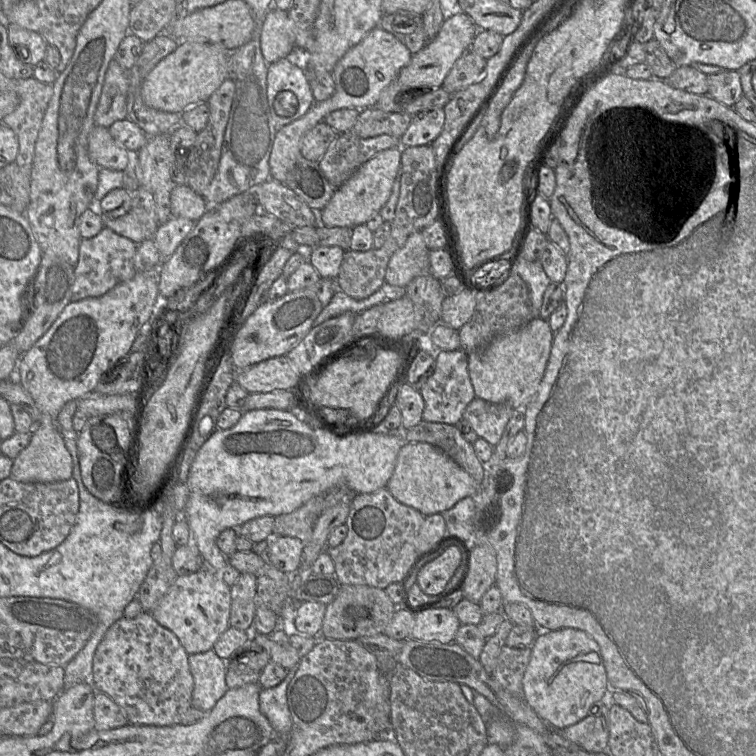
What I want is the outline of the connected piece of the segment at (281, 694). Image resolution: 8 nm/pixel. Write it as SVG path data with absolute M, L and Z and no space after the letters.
M299 664L288 670L285 679L275 687L262 689L259 694L261 713L271 726L284 738L292 729L292 718L287 702L287 688L298 670Z

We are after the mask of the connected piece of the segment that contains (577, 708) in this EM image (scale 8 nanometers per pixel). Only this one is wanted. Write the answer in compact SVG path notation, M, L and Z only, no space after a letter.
M560 629L539 631L531 645L531 657L523 675L524 699L550 728L564 729L588 715L591 706L606 692L607 674L598 644L584 631Z

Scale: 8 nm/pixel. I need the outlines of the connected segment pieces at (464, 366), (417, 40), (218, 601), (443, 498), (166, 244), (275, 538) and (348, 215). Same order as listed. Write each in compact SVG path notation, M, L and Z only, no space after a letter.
M460 349L436 352L434 372L419 392L425 402L422 414L424 421L449 425L457 424L463 418L466 407L476 397L469 376L468 354Z
M401 10L384 14L379 26L396 36L412 54L420 51L428 41L422 15L416 13Z
M203 561L203 567L198 572L177 577L152 611L152 616L177 636L190 655L213 649L218 638L230 626L230 613L231 587L209 563Z
M411 442L400 449L394 472L385 488L398 502L428 516L452 508L465 497L474 497L479 491L479 483L442 449L425 442Z
M172 217L160 225L153 236L153 240L163 260L167 260L193 229L195 221L185 217Z
M271 534L267 539L265 559L285 574L294 574L300 565L304 545L295 537Z
M402 146L382 150L359 169L339 188L335 189L326 207L318 212L319 225L327 227L354 227L366 224L384 207L390 198L393 184L401 168Z

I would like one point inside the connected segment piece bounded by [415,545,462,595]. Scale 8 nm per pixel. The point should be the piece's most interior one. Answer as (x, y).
(433, 577)

